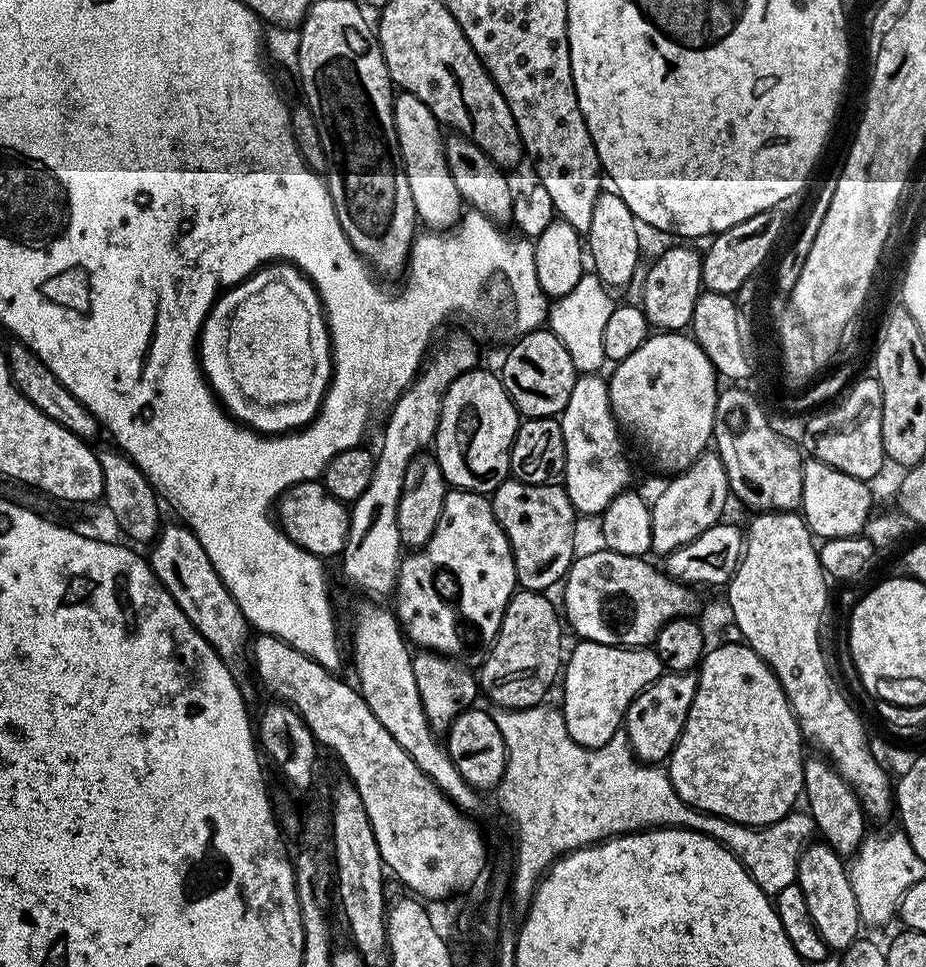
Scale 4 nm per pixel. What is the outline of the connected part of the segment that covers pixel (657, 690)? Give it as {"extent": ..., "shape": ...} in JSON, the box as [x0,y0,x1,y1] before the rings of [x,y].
{"extent":[623,671,697,766],"shape":[[[665,671],[646,690],[642,690],[628,707],[624,715],[623,731],[628,733],[628,741],[638,759],[653,766],[667,761],[672,755],[672,748],[684,729],[690,706],[696,693],[697,673]]]}

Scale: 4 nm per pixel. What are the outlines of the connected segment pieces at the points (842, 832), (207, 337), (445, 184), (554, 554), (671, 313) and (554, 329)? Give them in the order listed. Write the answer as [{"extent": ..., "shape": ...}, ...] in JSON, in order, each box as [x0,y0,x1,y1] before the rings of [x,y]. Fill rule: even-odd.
[{"extent":[803,754,866,858],"shape":[[[812,754],[804,762],[804,790],[803,799],[808,799],[806,811],[812,817],[812,822],[817,833],[822,835],[823,843],[829,844],[841,858],[851,858],[860,849],[860,843],[864,841],[866,829],[864,820],[866,813],[856,792],[838,774],[834,765],[820,754]]]},{"extent":[198,262,332,434],"shape":[[[287,262],[265,264],[264,267],[252,273],[247,280],[227,289],[208,311],[208,317],[204,319],[204,325],[200,328],[198,359],[204,379],[208,381],[208,387],[212,389],[224,411],[233,420],[261,434],[283,434],[303,428],[305,424],[310,424],[319,412],[320,403],[324,401],[328,386],[332,383],[332,337],[328,334],[328,322],[324,319],[324,305],[320,302],[320,295],[316,293],[316,288],[309,282],[307,276],[293,264]]]},{"extent":[392,91,462,230],"shape":[[[401,91],[395,97],[392,113],[406,182],[410,182],[410,194],[414,198],[419,223],[432,230],[451,229],[460,222],[462,201],[458,194],[458,186],[454,186],[454,178],[450,174],[444,157],[444,140],[442,135],[440,136],[440,132],[442,133],[440,121],[434,118],[426,102],[405,91]]]},{"extent":[490,479,578,592],"shape":[[[507,479],[490,496],[492,509],[512,547],[516,559],[516,582],[521,589],[544,592],[567,577],[574,550],[574,522],[578,513],[572,507],[568,491],[559,483],[527,484]]]},{"extent":[640,246,703,331],"shape":[[[674,246],[664,251],[651,266],[647,267],[646,282],[644,282],[643,302],[640,305],[646,314],[649,325],[659,331],[683,331],[691,325],[694,303],[703,289],[701,278],[701,253],[686,246]]]},{"extent":[546,272,616,374],"shape":[[[586,272],[578,285],[570,293],[557,297],[550,305],[546,321],[549,331],[566,346],[570,360],[580,374],[596,374],[605,367],[606,358],[603,349],[603,331],[606,330],[607,319],[616,305],[613,293],[605,287],[593,272]]]}]

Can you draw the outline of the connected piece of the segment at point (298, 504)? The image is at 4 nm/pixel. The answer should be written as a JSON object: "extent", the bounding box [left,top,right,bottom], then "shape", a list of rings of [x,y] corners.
{"extent":[278,480,349,558],"shape":[[[308,480],[304,484],[295,484],[278,501],[278,523],[285,534],[298,547],[321,558],[339,557],[343,553],[344,543],[348,537],[349,515],[345,501],[331,496],[324,489],[323,483],[314,480]]]}

